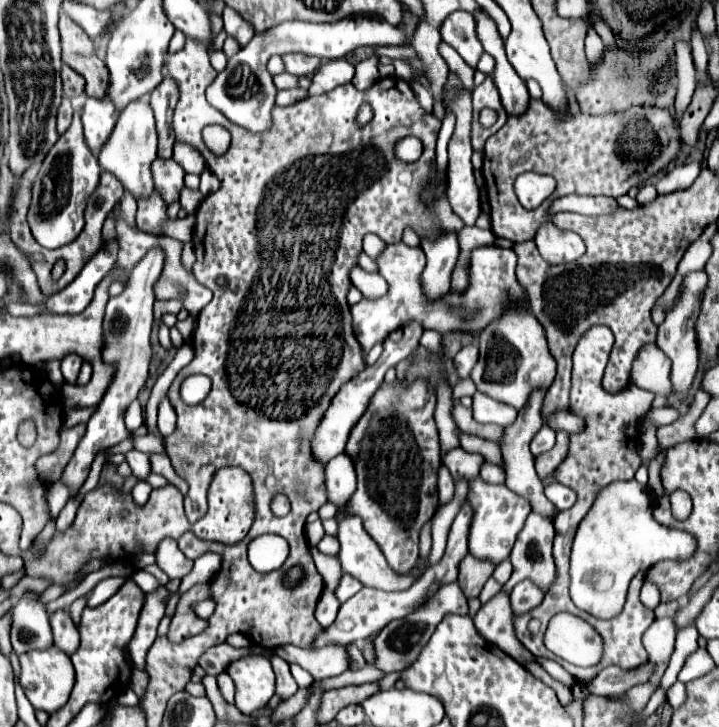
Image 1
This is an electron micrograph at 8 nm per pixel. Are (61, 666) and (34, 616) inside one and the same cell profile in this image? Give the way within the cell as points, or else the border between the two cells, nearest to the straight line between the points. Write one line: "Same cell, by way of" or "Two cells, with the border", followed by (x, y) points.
Two cells, with the border (19, 656), (28, 653), (32, 650), (48, 649), (53, 644)

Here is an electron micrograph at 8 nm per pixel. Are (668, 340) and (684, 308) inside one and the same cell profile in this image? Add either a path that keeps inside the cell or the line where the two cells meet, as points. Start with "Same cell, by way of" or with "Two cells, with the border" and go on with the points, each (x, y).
Same cell, by way of (675, 326)

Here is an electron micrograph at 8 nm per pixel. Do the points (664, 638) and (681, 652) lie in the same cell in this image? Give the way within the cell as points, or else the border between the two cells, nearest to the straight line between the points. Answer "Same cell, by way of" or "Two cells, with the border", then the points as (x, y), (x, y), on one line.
Two cells, with the border (660, 685), (661, 679), (663, 678), (663, 675), (665, 674), (667, 667), (669, 666), (670, 658), (674, 651), (675, 639), (677, 638), (678, 630)

